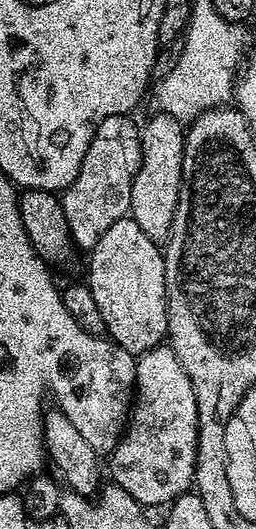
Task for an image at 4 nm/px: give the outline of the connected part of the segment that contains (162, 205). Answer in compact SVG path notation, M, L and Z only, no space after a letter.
M155 111L154 117L145 125L141 125L140 131L142 134L142 165L136 174L136 178L132 182L132 202L130 203L129 219L136 222L136 226L140 226L140 230L144 230L144 234L148 234L148 238L152 238L152 242L156 245L165 245L170 238L170 231L172 230L172 218L176 218L176 206L180 202L180 186L182 185L182 151L184 150L184 124L183 121L172 118L172 114L167 112Z

